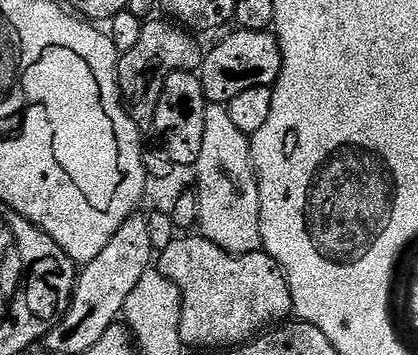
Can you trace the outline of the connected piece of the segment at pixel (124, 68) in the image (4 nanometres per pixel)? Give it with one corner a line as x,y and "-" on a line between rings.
148,20
144,24
141,39
133,46
133,51
125,51
119,59
119,95
123,109
141,131
154,130
157,99
161,99
167,76
182,69
198,70
205,56
204,50
199,50
198,43
191,38
194,36
186,28
170,20
155,20

